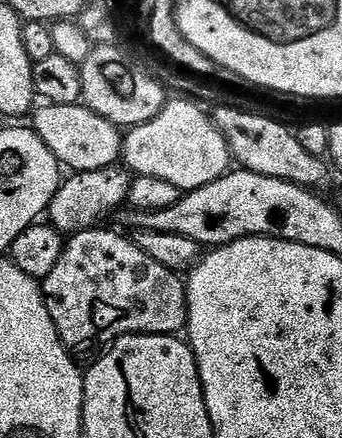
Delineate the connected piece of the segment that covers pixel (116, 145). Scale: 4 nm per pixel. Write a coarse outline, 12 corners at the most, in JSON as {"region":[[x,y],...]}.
{"region":[[43,103],[34,133],[71,173],[112,168],[123,129],[85,103]]}

